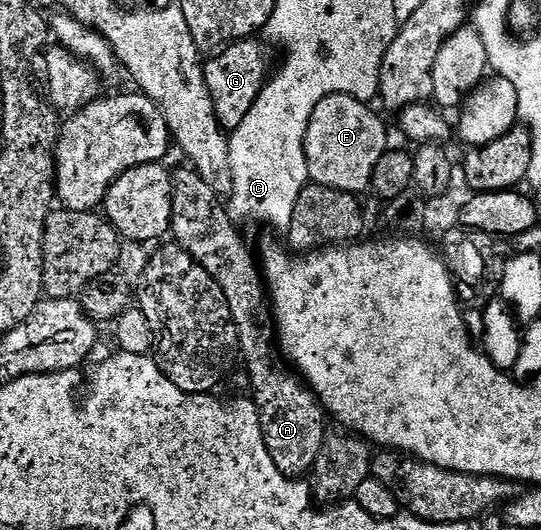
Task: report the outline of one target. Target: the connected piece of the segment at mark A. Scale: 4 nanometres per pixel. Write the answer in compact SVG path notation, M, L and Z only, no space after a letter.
M190 165L183 166L179 171L175 170L172 175L174 188L170 229L173 242L186 250L219 283L227 299L227 307L238 326L240 359L242 363L246 362L246 371L250 374L250 387L254 390L252 398L257 404L258 420L264 433L264 445L268 449L268 457L272 457L272 465L276 465L276 469L280 469L280 473L284 473L289 479L302 479L309 476L314 462L320 456L320 449L324 445L328 430L327 412L319 403L317 395L283 362L276 350L276 339L268 322L268 291L264 286L264 276L255 256L254 259L250 256L250 251L246 248L241 233L238 232L239 224L232 218L231 212L224 206L220 196L213 191L212 186L200 177L200 173Z

